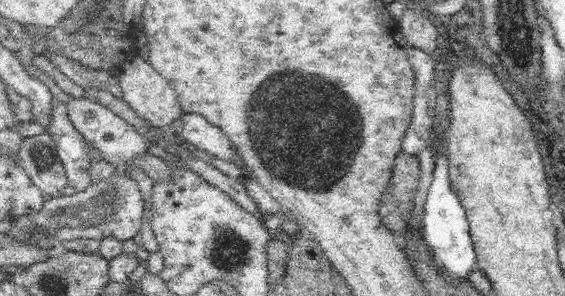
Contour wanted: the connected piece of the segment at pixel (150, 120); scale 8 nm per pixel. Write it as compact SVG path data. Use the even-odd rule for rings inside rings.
M136 56L132 61L123 61L122 72L116 77L119 79L123 99L149 125L161 130L169 129L173 121L184 114L179 98L175 94L175 88L141 56Z

